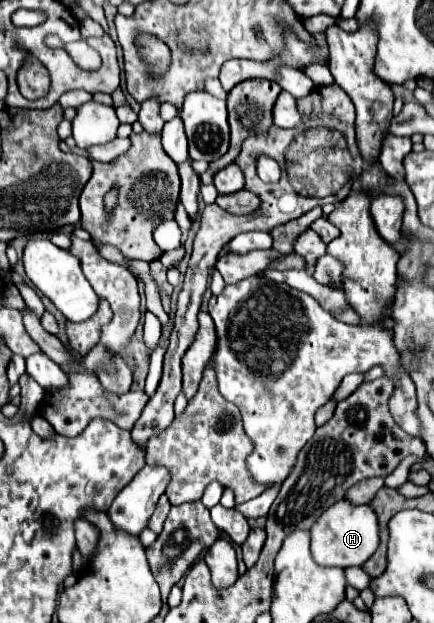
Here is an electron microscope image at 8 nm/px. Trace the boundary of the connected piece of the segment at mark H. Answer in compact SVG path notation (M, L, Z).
M340 500L338 504L332 504L310 528L312 534L312 558L320 566L338 566L338 568L350 568L350 566L362 566L378 548L380 536L378 536L378 518L376 512L370 506L356 506L348 500Z

